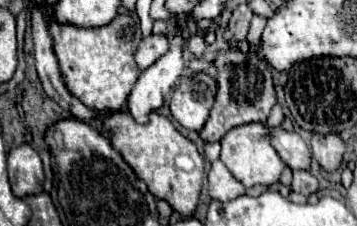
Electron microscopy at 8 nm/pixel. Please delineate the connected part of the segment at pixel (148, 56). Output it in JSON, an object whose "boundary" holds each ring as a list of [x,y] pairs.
{"boundary":[[[148,35],[140,41],[136,53],[134,53],[134,61],[138,65],[140,71],[148,69],[158,57],[162,57],[168,49],[168,37],[164,35]]]}

